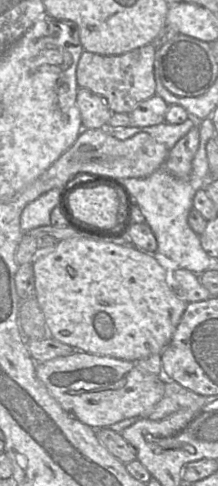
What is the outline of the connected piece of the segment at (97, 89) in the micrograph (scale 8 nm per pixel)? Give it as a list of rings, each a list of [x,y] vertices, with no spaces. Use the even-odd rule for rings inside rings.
[[[151,44],[122,55],[106,56],[83,51],[76,69],[79,88],[88,89],[102,98],[113,113],[130,113],[142,101],[156,94],[154,79],[154,56],[156,49]]]

